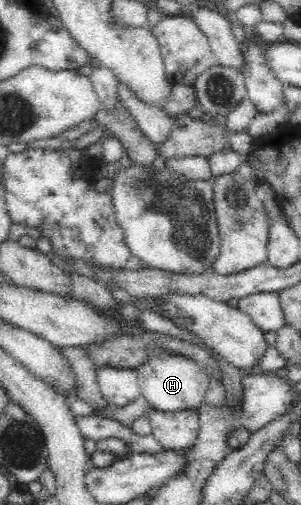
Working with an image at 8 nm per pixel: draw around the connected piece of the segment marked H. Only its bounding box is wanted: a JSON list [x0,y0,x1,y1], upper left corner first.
[137,354,211,412]

